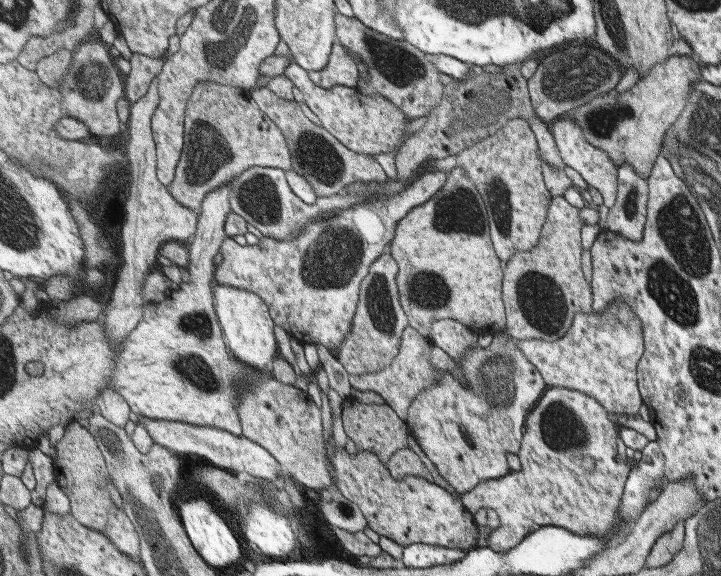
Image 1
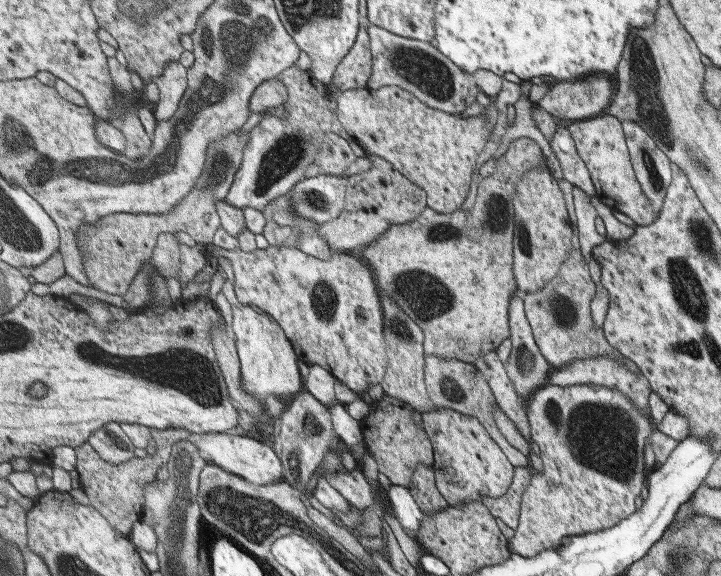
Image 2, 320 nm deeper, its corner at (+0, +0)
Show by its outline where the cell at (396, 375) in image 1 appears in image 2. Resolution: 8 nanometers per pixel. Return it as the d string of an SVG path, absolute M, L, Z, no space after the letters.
M427 354L425 374L429 396L437 407L453 409L454 411L478 418L493 437L497 446L503 449L508 459L514 465L526 467L531 464L530 458L524 452L515 448L507 440L507 437L501 433L501 430L497 428L497 421L494 415L499 405L497 397L494 395L490 384L486 381L484 374L474 363Z

